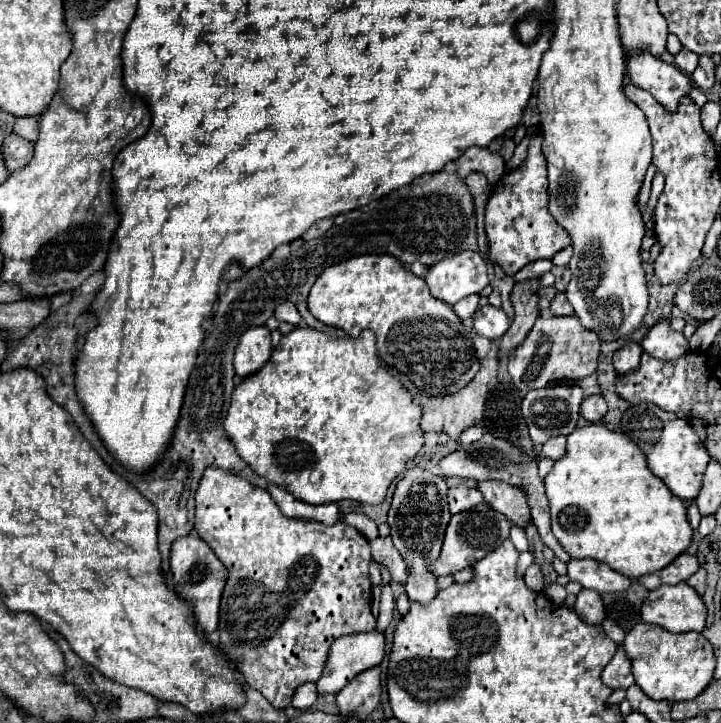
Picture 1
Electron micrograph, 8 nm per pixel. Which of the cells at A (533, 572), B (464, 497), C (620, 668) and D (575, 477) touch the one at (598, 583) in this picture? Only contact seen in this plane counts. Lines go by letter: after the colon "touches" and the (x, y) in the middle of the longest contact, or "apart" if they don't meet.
A: apart
B: apart
C: apart
D: touches (606, 565)

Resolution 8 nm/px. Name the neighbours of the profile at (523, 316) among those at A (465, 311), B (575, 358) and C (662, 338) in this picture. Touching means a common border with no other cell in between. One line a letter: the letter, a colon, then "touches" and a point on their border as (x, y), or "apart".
A: apart
B: touches (526, 336)
C: apart

